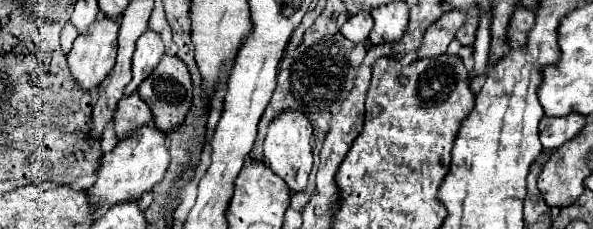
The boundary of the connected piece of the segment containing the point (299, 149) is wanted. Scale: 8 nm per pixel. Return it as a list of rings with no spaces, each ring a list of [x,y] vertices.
[[[288,111],[280,117],[276,117],[276,121],[272,121],[266,141],[264,141],[264,163],[268,161],[268,167],[286,181],[286,185],[290,187],[292,193],[300,193],[306,189],[308,185],[308,175],[312,169],[312,125],[308,121],[308,117],[300,111]]]

